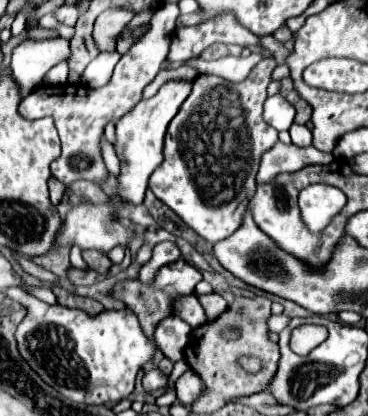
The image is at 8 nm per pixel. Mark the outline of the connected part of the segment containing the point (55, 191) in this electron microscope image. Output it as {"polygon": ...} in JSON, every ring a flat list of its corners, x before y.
{"polygon":[[50,177,48,185,50,185,50,201,52,201,52,205,54,205,54,207,58,207,58,203,62,201,62,195,64,195,66,187,64,187,64,185,60,185,54,177]]}

